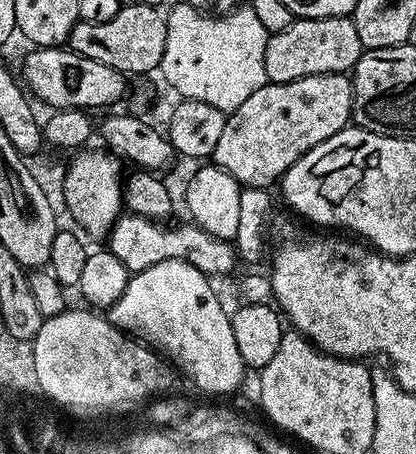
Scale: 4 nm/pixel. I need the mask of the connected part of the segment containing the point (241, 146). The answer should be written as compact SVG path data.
M324 73L314 77L295 79L291 83L274 85L266 83L247 103L243 103L225 118L223 136L215 143L212 164L218 165L227 175L231 175L242 185L268 190L280 182L281 177L311 147L331 139L340 129L350 124L353 115L353 83L344 73Z

